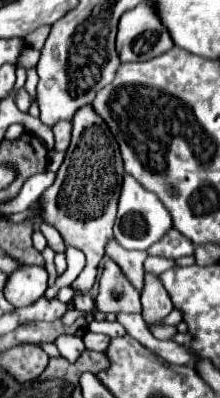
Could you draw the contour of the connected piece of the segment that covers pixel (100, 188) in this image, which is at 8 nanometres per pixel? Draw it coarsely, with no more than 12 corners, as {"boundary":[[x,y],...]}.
{"boundary":[[92,105],[42,193],[42,221],[86,255],[94,285],[126,171]]}

